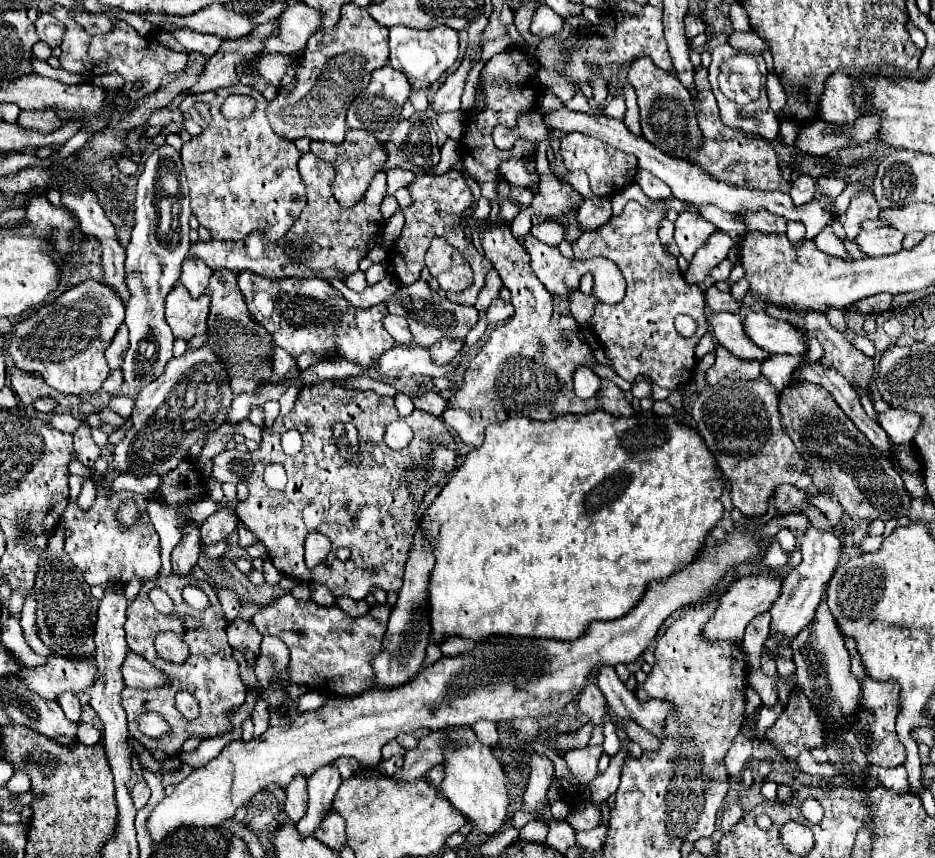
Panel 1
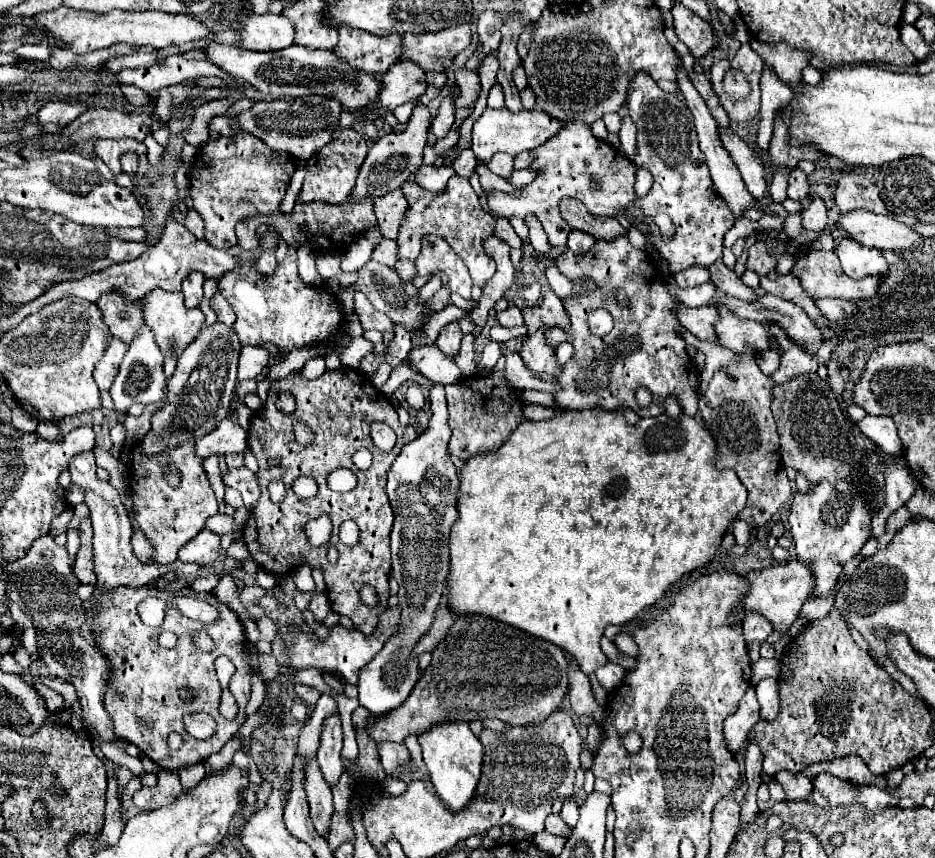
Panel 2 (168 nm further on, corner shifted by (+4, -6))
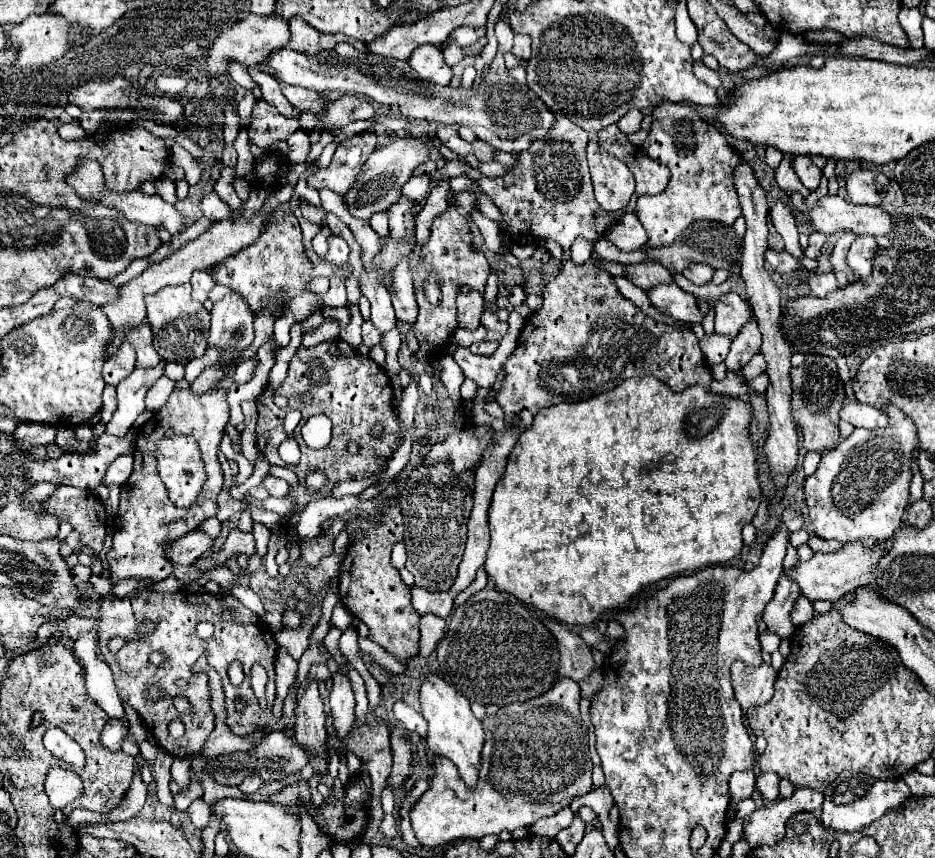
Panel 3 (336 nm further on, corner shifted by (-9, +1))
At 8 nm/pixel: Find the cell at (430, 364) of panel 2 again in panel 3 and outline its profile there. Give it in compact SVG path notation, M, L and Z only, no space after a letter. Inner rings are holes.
M513 310L509 314L507 324L509 324L509 332L507 332L505 338L499 340L499 348L491 356L471 354L469 348L459 346L455 340L451 340L449 348L445 348L445 354L453 356L453 360L463 370L465 378L475 380L481 388L491 388L493 386L497 372L503 368L505 360L511 356L511 352L517 346L517 336L519 336L519 332L521 332L521 328L525 324L525 318Z

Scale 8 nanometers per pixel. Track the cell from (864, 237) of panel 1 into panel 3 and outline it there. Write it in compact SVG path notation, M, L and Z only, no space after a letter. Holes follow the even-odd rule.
M857 236L851 244L851 250L847 254L847 264L855 272L857 278L869 278L873 270L873 260L879 252L879 244L873 236Z

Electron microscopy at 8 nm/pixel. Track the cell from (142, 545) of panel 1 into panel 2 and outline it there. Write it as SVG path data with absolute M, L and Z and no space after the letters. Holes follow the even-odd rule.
M86 517L80 521L80 549L74 561L74 573L80 583L96 583L94 557L92 557L92 521Z

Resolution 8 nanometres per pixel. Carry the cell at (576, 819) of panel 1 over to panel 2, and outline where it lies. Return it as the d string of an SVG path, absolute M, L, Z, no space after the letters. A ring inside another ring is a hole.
M548 815L546 823L544 823L544 831L550 835L558 835L558 837L568 837L572 831L566 827L566 823L562 821L560 815Z

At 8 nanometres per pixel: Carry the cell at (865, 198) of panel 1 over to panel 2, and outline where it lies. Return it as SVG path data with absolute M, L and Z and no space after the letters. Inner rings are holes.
M856 173L844 175L836 183L834 201L840 209L840 213L868 209L868 211L882 211L882 215L888 215L888 209L878 195L878 187L870 179L856 175Z

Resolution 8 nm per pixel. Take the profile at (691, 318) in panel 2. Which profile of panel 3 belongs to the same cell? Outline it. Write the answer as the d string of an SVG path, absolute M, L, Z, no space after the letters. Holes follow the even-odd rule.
M675 282L655 286L647 294L649 294L649 300L651 300L651 304L655 308L659 308L661 312L665 312L665 314L669 314L669 316L673 316L677 320L703 324L703 320L707 316L697 306L697 298L693 294L681 290Z

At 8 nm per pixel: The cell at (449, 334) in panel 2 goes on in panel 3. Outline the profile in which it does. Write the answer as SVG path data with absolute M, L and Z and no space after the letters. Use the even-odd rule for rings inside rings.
M471 290L467 296L457 296L457 328L475 330L481 324L483 314L483 296Z

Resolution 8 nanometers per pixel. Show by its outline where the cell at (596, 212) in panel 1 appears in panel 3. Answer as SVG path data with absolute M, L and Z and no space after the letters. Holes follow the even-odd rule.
M575 240L571 248L571 260L583 264L585 260L589 260L591 252L593 252L593 244L589 244L589 240Z

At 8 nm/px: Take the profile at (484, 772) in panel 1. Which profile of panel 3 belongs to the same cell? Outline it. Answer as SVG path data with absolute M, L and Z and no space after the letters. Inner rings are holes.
M429 676L421 686L421 714L429 724L427 728L429 752L433 756L449 758L457 766L459 776L467 784L467 788L475 788L479 778L485 734L483 734L481 722L471 712L471 704L465 700L465 696L457 694L457 690L451 684L447 684L441 676Z

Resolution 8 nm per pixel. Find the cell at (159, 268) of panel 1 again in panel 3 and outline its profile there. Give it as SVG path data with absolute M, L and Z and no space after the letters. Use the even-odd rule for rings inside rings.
M161 360L153 368L135 368L121 384L117 384L117 410L107 424L107 434L125 436L125 432L133 426L135 418L145 410L143 398L147 390L165 374L167 360Z

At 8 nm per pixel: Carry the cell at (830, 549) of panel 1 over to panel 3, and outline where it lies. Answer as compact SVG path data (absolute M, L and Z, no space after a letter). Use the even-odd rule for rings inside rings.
M885 406L885 414L891 416L891 424L879 430L855 428L849 438L845 438L837 448L823 454L819 468L813 476L805 480L805 502L809 508L809 518L813 524L813 534L823 540L839 540L843 544L861 542L867 548L873 544L889 542L901 528L903 512L909 502L909 482L911 482L911 452L919 448L917 432L913 422L907 420L895 406Z

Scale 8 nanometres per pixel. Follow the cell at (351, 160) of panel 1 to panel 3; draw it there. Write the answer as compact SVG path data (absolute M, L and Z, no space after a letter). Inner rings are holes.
M361 132L355 134L351 140L341 142L333 154L333 160L327 168L321 168L313 176L307 178L307 184L313 186L315 190L329 188L337 194L349 192L353 186L355 176L359 174L361 166L369 158L369 154L377 146L377 134L375 132Z

